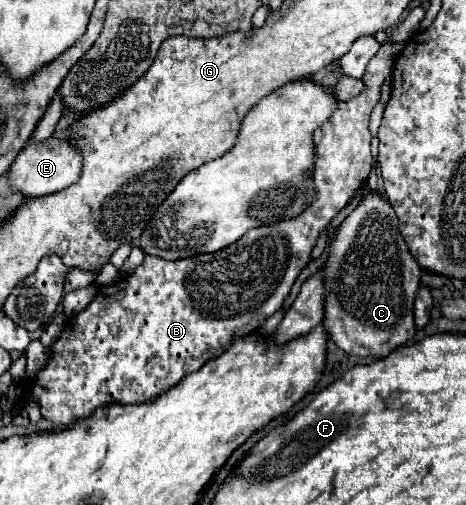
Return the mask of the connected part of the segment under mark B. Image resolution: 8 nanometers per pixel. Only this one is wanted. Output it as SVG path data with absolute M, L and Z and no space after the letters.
M396 41L382 45L370 59L366 73L362 75L364 89L354 99L338 101L336 111L330 115L330 119L314 131L312 179L316 195L312 203L302 211L302 215L250 229L242 239L216 253L194 255L180 261L144 257L144 263L132 275L122 277L110 287L102 287L94 301L66 323L64 333L52 345L46 369L38 373L28 389L28 395L40 403L42 417L54 421L58 427L68 427L110 401L130 405L152 401L166 389L174 387L182 377L198 371L206 361L224 353L234 339L246 337L256 331L282 307L300 271L310 261L310 253L322 231L330 225L338 211L346 207L352 195L368 181L372 173L374 159L370 151L372 135L368 129L368 119L372 107L380 101L380 87L384 79L390 77L394 59L402 51L402 47L404 45Z

